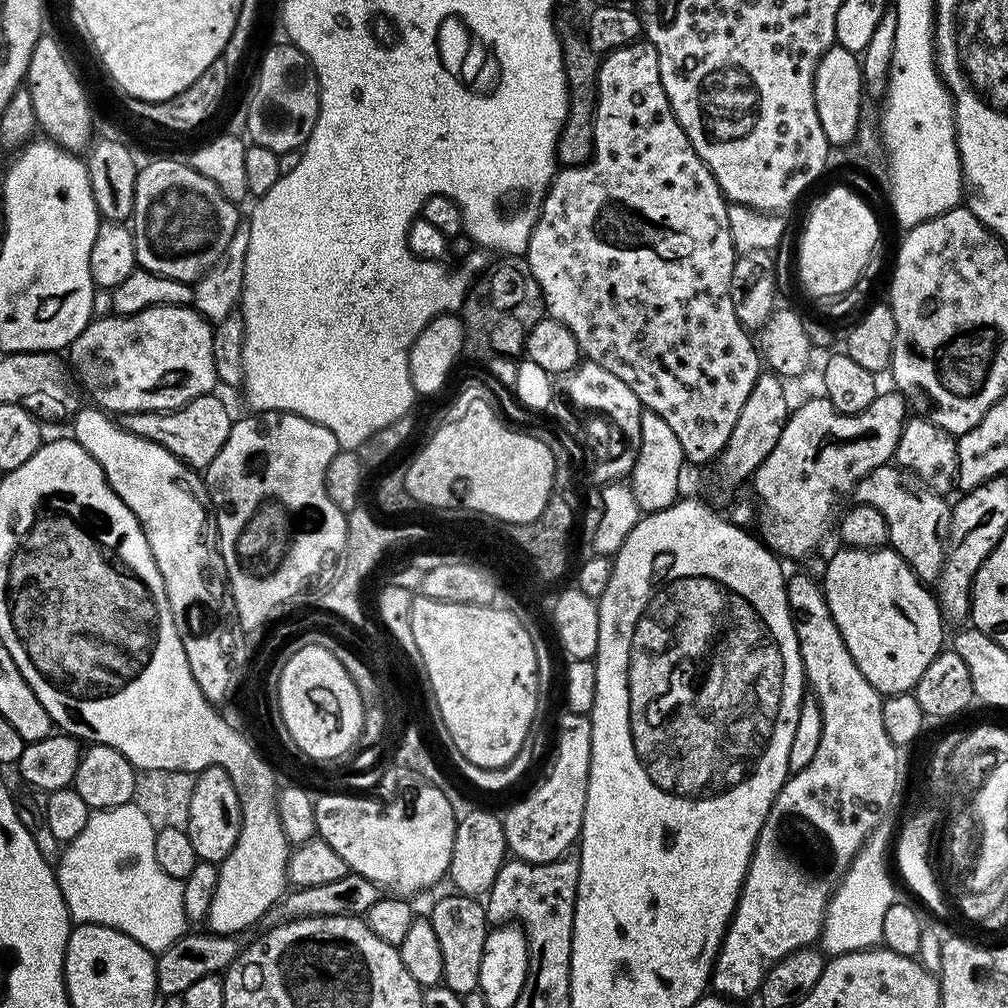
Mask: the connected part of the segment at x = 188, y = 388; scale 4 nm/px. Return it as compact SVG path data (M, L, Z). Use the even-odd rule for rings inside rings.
M195 307L147 308L133 316L107 314L93 319L71 344L70 364L75 379L79 383L81 380L85 390L92 395L91 403L109 414L172 412L194 398L209 395L215 389L212 387L217 386L215 346L213 325Z

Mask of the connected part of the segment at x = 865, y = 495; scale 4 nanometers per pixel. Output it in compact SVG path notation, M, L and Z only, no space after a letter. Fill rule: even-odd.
M889 462L872 468L870 474L866 474L866 478L862 478L858 482L858 486L852 491L851 499L856 504L865 504L878 510L878 514L882 514L882 518L886 518L888 544L912 567L912 571L915 572L918 579L925 582L939 581L940 576L944 573L944 564L948 561L952 534L952 508L944 501L947 499L941 493L935 492L925 480L915 476L908 469Z

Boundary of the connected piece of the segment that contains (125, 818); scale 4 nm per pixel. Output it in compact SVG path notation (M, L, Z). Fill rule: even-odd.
M135 803L123 804L117 808L101 808L89 815L86 826L78 838L63 845L64 853L60 856L60 865L55 865L56 880L64 895L73 921L82 924L101 924L110 926L146 946L153 954L164 952L177 939L185 935L186 917L183 910L183 888L179 880L170 878L154 854L156 829Z

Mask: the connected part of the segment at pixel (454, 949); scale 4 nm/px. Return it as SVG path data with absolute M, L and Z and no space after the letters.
M451 894L444 896L432 908L430 919L438 947L442 950L443 987L463 998L480 987L478 970L482 970L482 950L490 931L485 905L477 897Z

